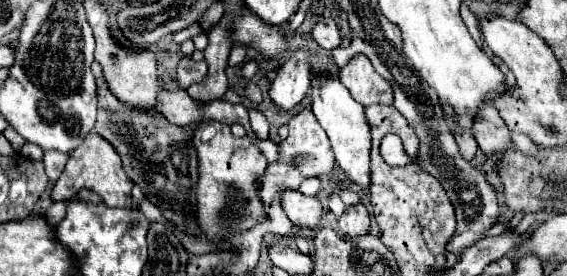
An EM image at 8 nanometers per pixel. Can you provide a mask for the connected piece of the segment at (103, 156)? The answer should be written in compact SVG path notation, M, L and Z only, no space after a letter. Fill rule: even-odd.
M91 131L91 135L87 135L87 139L83 139L83 143L69 153L69 161L65 165L63 175L59 177L59 181L53 185L51 191L51 201L65 201L71 195L75 195L81 189L89 189L97 195L103 197L107 207L129 207L129 209L137 209L137 203L131 199L131 187L133 181L127 177L127 173L121 167L121 159L117 155L117 151L95 131Z

